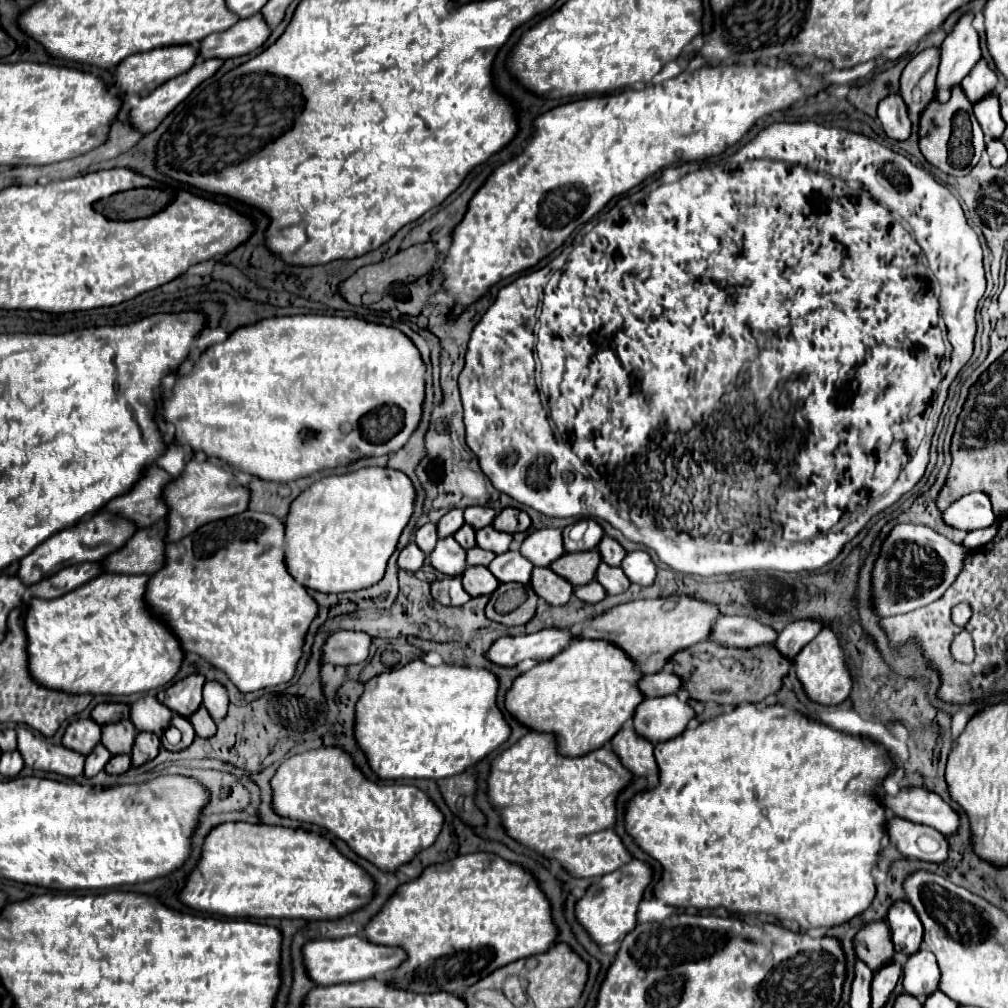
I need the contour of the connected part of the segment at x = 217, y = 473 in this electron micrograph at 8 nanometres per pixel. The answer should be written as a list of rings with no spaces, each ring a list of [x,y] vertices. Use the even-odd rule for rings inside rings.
[[[187,461],[181,475],[169,481],[163,489],[163,501],[167,505],[167,535],[165,543],[173,543],[177,539],[183,539],[193,531],[193,527],[201,527],[201,523],[209,523],[213,519],[225,519],[229,515],[237,515],[247,509],[249,491],[245,487],[229,487],[229,479],[233,477],[231,471],[227,471],[221,465],[215,465],[211,461]]]

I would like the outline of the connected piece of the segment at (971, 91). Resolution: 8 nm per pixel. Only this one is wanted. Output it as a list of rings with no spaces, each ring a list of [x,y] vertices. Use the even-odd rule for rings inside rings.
[[[979,59],[979,63],[973,67],[973,71],[969,71],[969,75],[963,79],[961,85],[965,95],[969,95],[969,101],[977,103],[977,99],[983,99],[983,95],[995,89],[997,75],[989,69],[985,59]]]

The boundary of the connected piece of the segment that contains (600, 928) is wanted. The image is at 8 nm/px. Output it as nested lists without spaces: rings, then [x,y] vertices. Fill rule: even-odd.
[[[637,859],[593,881],[593,885],[585,891],[585,895],[575,903],[575,917],[581,923],[581,927],[587,931],[593,943],[597,945],[615,943],[623,939],[629,931],[633,931],[633,927],[637,925],[635,913],[637,913],[641,895],[645,887],[649,885],[649,881],[651,881],[651,867]]]

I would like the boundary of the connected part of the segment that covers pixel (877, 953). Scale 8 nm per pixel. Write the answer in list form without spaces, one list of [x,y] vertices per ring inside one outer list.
[[[871,921],[865,927],[861,927],[853,937],[853,947],[855,955],[873,971],[881,967],[881,963],[893,959],[895,953],[885,921]]]

